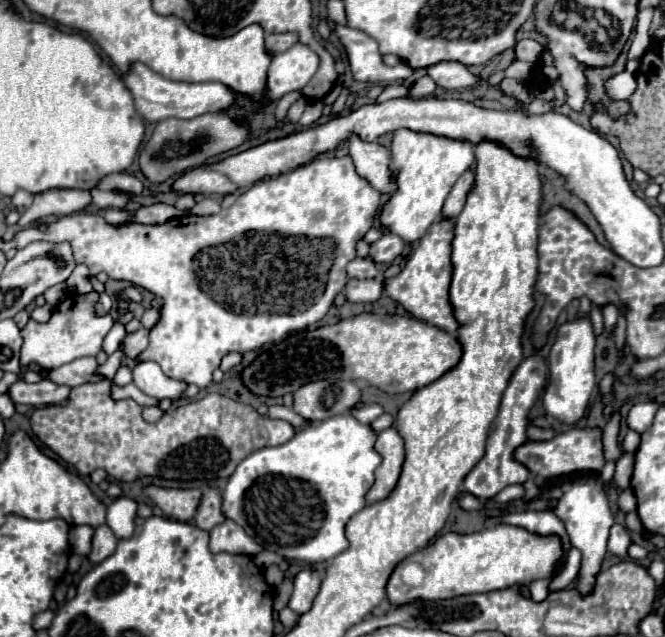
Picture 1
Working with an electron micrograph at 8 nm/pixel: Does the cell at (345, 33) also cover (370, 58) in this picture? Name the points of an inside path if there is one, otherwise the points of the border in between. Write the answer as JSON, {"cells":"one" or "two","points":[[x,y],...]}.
{"cells":"one","points":[[354,49],[365,64]]}

